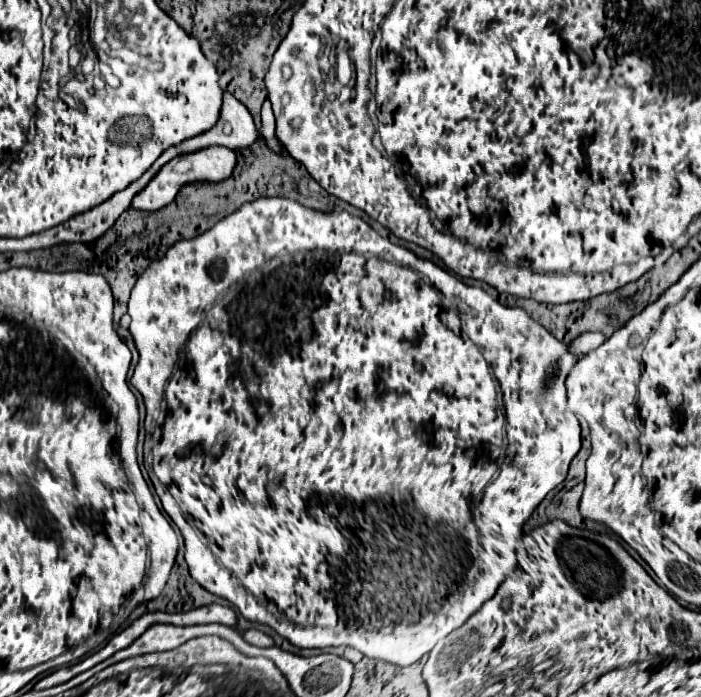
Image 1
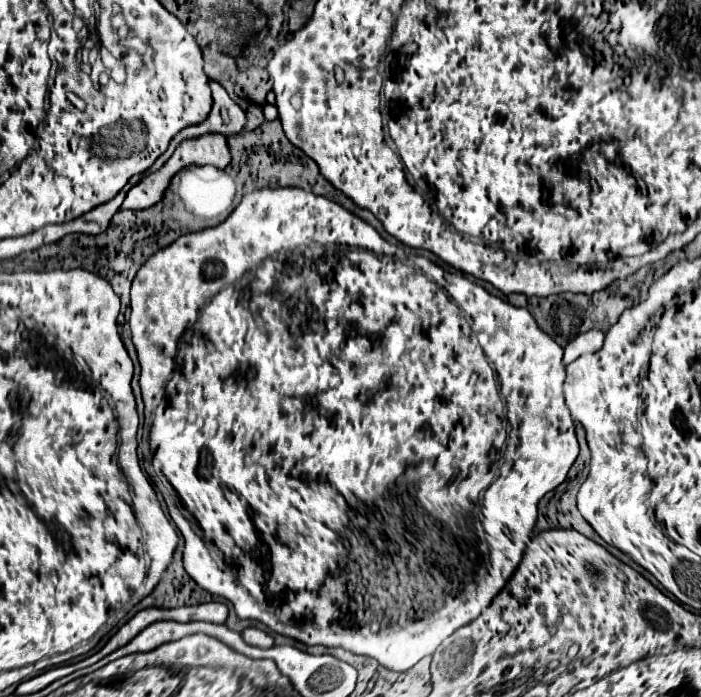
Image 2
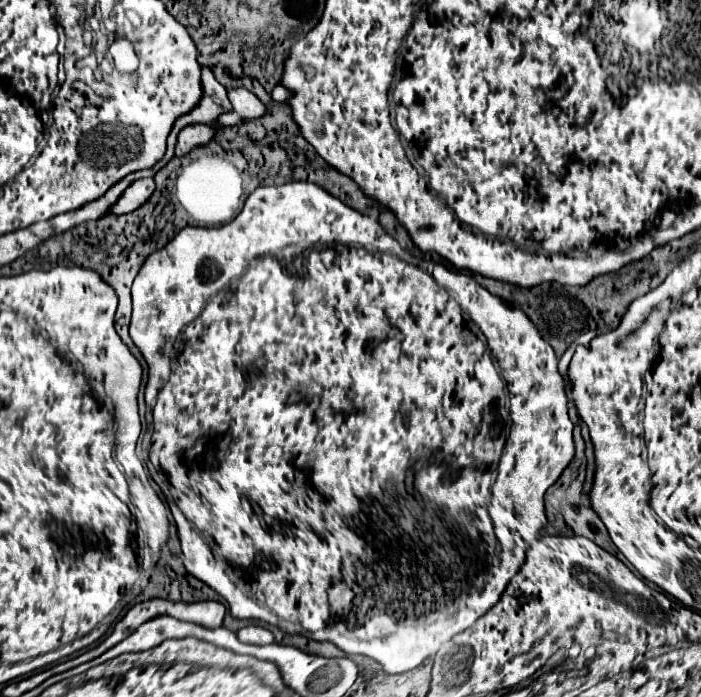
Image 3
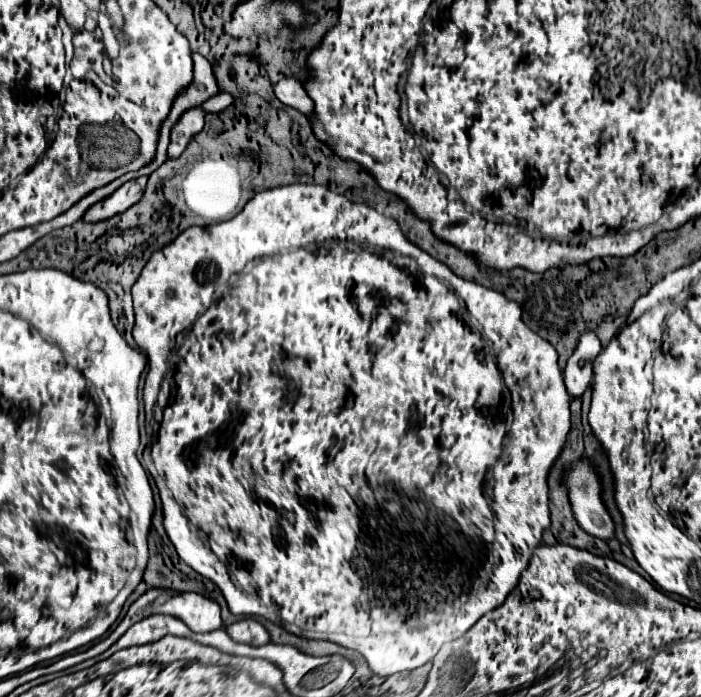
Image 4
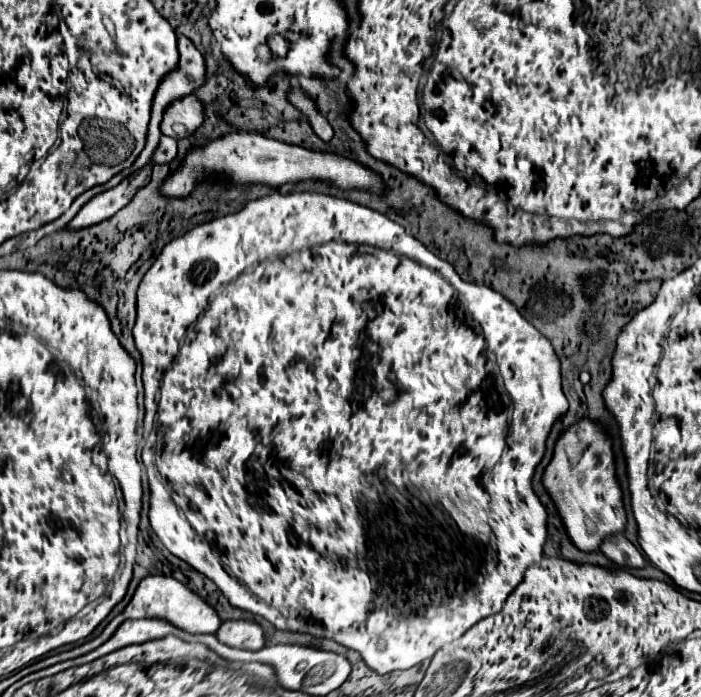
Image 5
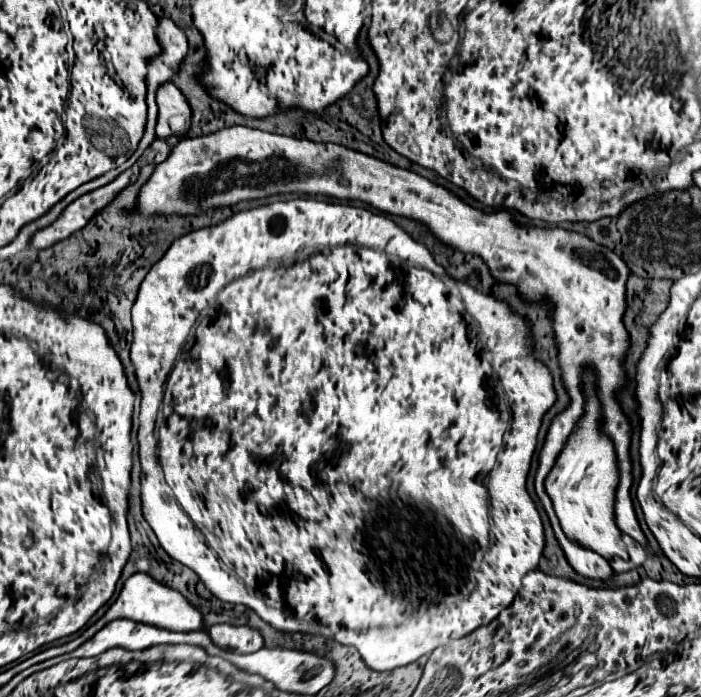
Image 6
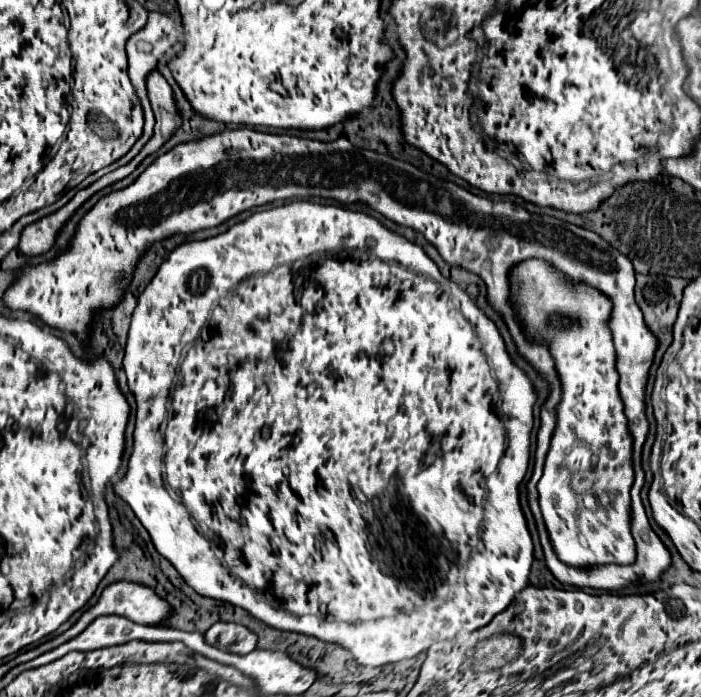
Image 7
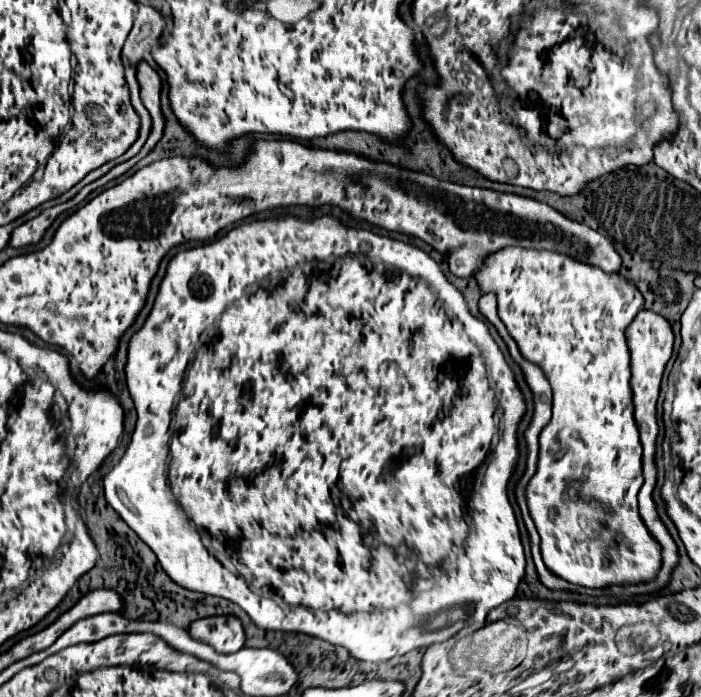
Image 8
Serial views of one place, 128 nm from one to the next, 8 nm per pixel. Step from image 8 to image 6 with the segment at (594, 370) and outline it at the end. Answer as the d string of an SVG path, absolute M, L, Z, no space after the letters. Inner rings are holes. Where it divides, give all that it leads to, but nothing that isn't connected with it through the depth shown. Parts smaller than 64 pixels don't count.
M592 372L584 374L584 392L586 392L586 412L584 412L582 420L578 422L574 434L570 436L568 444L564 446L556 466L548 474L546 492L552 500L552 504L554 504L556 516L560 520L564 532L568 534L568 538L576 540L578 544L586 544L584 548L592 548L594 552L600 552L600 556L604 556L606 560L612 560L614 556L620 556L620 558L628 560L628 552L626 552L626 548L620 540L620 532L614 524L614 512L612 512L614 492L616 492L616 484L618 484L618 464L616 464L616 454L614 454L612 440L598 430L598 426L600 426L600 402L594 396L594 374Z

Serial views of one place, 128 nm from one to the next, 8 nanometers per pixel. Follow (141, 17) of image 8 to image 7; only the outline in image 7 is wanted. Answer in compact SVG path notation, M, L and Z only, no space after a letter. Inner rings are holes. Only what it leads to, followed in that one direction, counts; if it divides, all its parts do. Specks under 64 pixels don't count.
M150 12L150 16L148 16L148 24L128 40L128 48L126 48L126 52L128 52L128 74L132 76L132 84L136 84L136 92L138 92L140 102L142 102L142 108L144 108L146 124L144 124L144 134L140 136L140 140L132 146L132 150L124 156L124 160L118 160L120 166L128 164L128 162L130 162L130 160L132 160L132 158L134 158L134 156L144 148L144 144L152 138L154 114L152 114L152 108L150 108L150 102L148 102L148 94L146 94L146 76L156 68L156 64L158 64L162 52L170 50L170 48L176 46L176 44L178 44L176 24L174 24L174 20L170 20L166 14L160 14L160 12Z

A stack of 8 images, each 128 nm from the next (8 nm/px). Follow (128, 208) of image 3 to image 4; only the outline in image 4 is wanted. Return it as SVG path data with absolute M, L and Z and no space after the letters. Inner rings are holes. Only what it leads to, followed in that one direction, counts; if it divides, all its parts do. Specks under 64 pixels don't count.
M146 178L126 182L112 196L108 196L108 200L102 200L100 204L94 204L92 208L88 208L88 212L84 214L82 220L100 222L100 220L106 220L110 216L116 216L116 214L128 210L130 206L134 206L142 198L144 188L146 188Z

